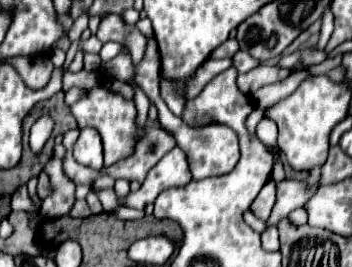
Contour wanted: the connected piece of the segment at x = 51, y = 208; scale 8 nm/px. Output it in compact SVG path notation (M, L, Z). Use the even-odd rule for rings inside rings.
M52 157L45 165L44 171L48 173L52 183L52 193L43 200L40 214L47 218L61 217L70 212L76 198L75 185L63 173L62 160Z

